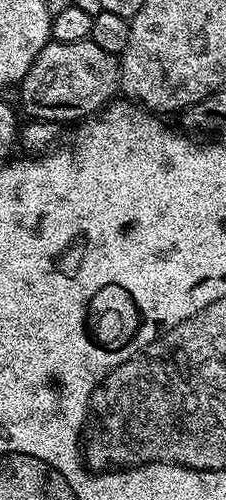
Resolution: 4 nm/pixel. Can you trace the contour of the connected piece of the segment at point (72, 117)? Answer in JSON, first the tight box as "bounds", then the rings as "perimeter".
{"bounds":[18,39,120,125],"perimeter":[[[91,39],[49,42],[41,53],[37,53],[37,61],[33,61],[18,88],[23,98],[23,111],[27,117],[44,119],[46,123],[66,125],[82,121],[104,110],[116,98],[119,65],[120,60],[116,56],[105,53],[105,49],[100,49]]]}

